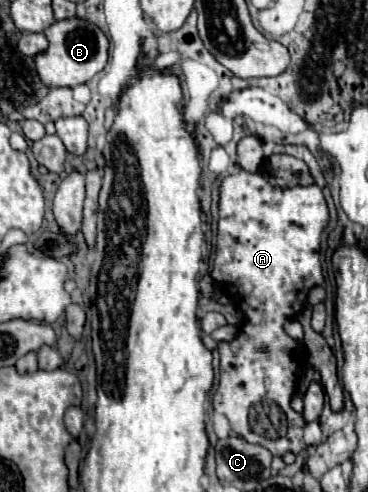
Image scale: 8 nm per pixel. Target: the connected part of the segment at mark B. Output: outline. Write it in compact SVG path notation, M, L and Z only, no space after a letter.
M81 18L53 22L45 30L45 36L49 40L49 48L35 56L35 66L37 66L37 74L41 76L41 82L49 88L57 88L57 86L73 88L77 84L85 84L107 64L109 40L91 22L85 22Z

